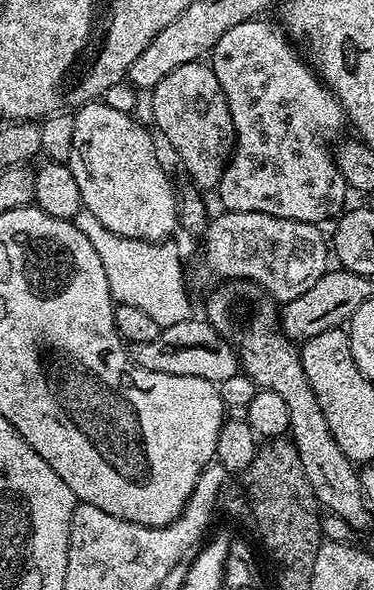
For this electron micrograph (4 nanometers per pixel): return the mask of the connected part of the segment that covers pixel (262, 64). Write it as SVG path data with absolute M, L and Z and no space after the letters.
M261 21L244 22L235 24L235 28L227 28L227 32L223 32L223 36L219 36L219 40L213 45L211 51L211 65L219 80L219 88L223 88L223 96L227 96L233 130L237 134L237 141L233 143L233 154L229 157L229 163L223 172L221 183L218 184L215 194L216 197L221 197L222 207L231 212L263 212L267 216L279 216L287 220L325 224L328 218L336 219L347 206L345 203L345 194L347 195L345 178L339 172L337 161L334 160L330 147L325 147L325 137L328 134L337 134L341 129L346 129L345 110L341 106L341 101L326 90L324 82L314 74L312 66L302 57L298 47L294 45L284 29L280 25L272 26L269 22Z

